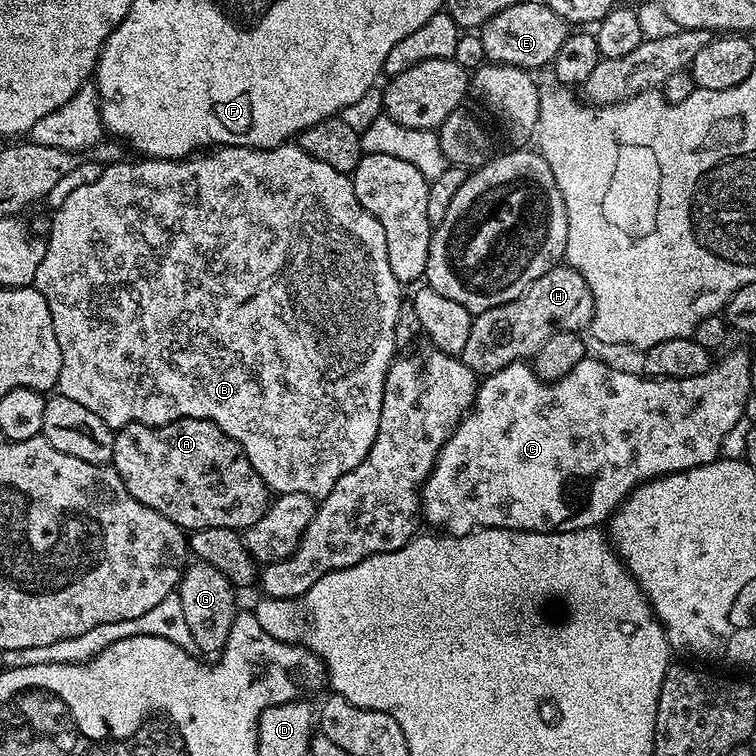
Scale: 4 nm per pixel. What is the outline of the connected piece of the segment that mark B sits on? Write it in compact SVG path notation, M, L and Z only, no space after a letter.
M296 142L280 144L276 148L217 147L215 150L208 150L203 154L196 154L183 160L136 158L133 164L128 163L107 165L96 182L74 190L66 198L66 202L63 202L60 208L55 209L54 216L56 217L52 220L52 233L46 236L48 249L42 258L42 266L38 266L34 287L42 294L42 298L46 298L46 306L50 306L50 314L54 322L54 338L58 338L58 346L62 350L59 395L74 398L74 402L86 406L86 410L94 410L94 414L98 414L98 418L102 418L102 422L106 422L113 430L125 428L127 424L169 424L186 418L209 420L243 446L246 458L250 458L254 470L263 478L265 486L273 493L281 496L306 494L313 498L322 498L330 494L330 490L334 490L334 482L342 478L342 474L354 470L354 466L358 466L358 462L366 458L370 446L374 446L374 438L378 434L378 422L382 414L382 398L388 365L392 363L398 352L394 322L398 318L398 310L402 303L402 297L400 297L402 285L390 271L390 258L386 258L386 233L382 231L382 222L378 222L378 218L374 218L374 214L367 212L362 202L358 202L349 173L334 170L334 166L326 166L326 162L318 162L318 158L310 158L310 154L306 154L306 150L302 150Z

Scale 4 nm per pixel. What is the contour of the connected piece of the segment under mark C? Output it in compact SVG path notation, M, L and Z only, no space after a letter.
M732 352L720 361L715 361L703 376L691 376L674 380L671 378L649 378L643 374L635 376L620 368L611 368L600 360L585 358L560 380L545 382L539 380L527 363L511 364L498 370L493 376L485 376L476 389L476 401L468 409L460 425L444 443L436 464L422 489L422 516L433 524L433 529L443 530L450 536L464 536L478 528L516 528L520 532L580 532L584 528L603 525L621 502L646 480L657 476L668 476L671 472L685 472L694 466L708 464L720 456L720 443L726 434L737 427L744 416L748 395L752 392L752 360L744 352Z

